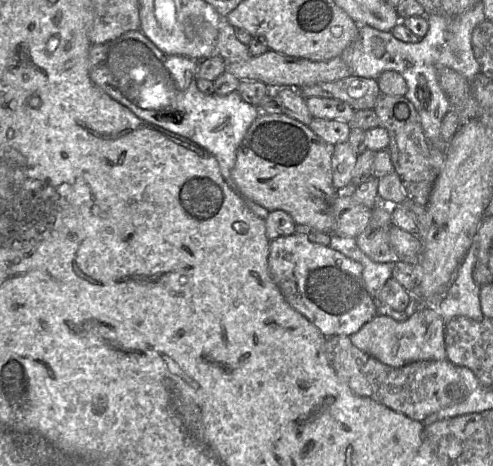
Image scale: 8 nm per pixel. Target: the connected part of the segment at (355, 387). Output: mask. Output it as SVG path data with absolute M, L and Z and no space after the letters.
M349 336L326 337L326 356L337 376L358 396L368 397L417 421L464 399L458 366L448 359L418 361L401 367L381 363L353 345Z

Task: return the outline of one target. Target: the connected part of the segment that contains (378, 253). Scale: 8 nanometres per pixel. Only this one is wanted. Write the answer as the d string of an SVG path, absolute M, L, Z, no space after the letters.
M377 199L366 228L355 238L359 249L374 262L395 263L399 260L389 237L392 204L400 203Z

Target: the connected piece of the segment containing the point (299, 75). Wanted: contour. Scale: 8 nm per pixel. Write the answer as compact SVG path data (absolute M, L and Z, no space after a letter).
M273 50L258 56L250 56L245 61L225 63L225 70L236 76L240 81L261 81L270 88L292 87L299 89L306 85L331 82L352 75L341 56L330 60L314 61L282 54Z

